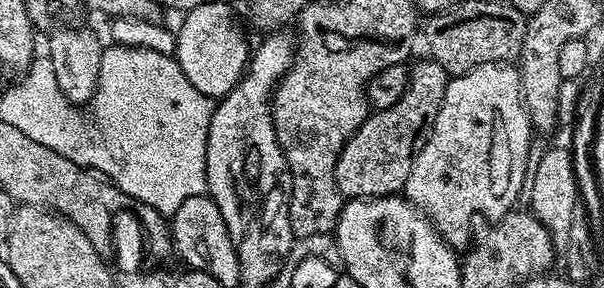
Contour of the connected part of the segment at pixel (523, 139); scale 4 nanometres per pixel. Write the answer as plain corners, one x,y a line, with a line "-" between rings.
480,64
451,77
440,112
412,164
405,197
429,218
449,246
469,247
477,214
493,220
515,209
526,162
532,157
530,134
532,123
522,103
517,65

